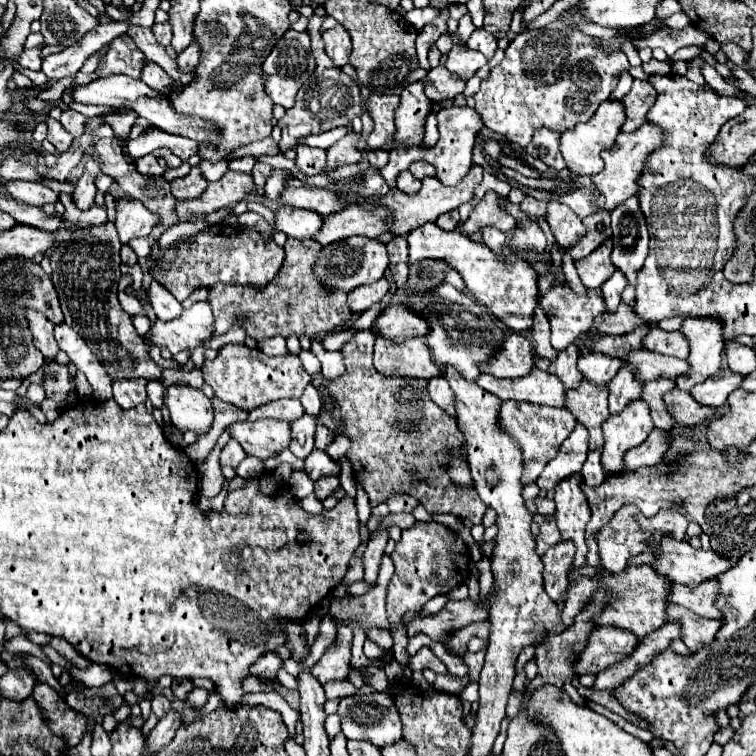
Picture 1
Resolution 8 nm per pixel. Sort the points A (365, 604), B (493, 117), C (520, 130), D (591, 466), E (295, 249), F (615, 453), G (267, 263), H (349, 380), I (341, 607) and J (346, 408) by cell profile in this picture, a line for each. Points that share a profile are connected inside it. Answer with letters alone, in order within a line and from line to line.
A I
B C
D
E
F
G
H J

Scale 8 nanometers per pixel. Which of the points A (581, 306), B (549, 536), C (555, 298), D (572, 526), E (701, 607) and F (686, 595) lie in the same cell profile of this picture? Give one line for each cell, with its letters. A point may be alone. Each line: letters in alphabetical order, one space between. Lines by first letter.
A C
B
D
E F

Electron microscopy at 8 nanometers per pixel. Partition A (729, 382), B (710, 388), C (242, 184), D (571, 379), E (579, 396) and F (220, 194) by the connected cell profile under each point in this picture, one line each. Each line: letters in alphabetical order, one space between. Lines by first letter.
A B
C F
D
E

